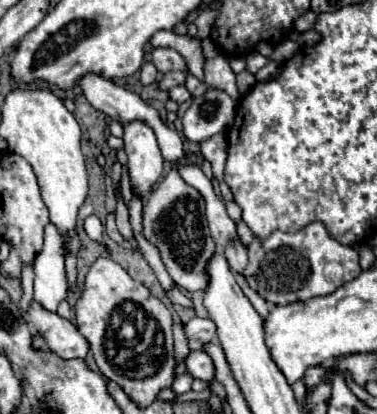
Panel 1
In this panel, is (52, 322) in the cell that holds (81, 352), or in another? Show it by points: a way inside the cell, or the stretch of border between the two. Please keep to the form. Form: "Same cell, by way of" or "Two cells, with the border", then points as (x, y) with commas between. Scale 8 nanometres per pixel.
Same cell, by way of (81, 345)

